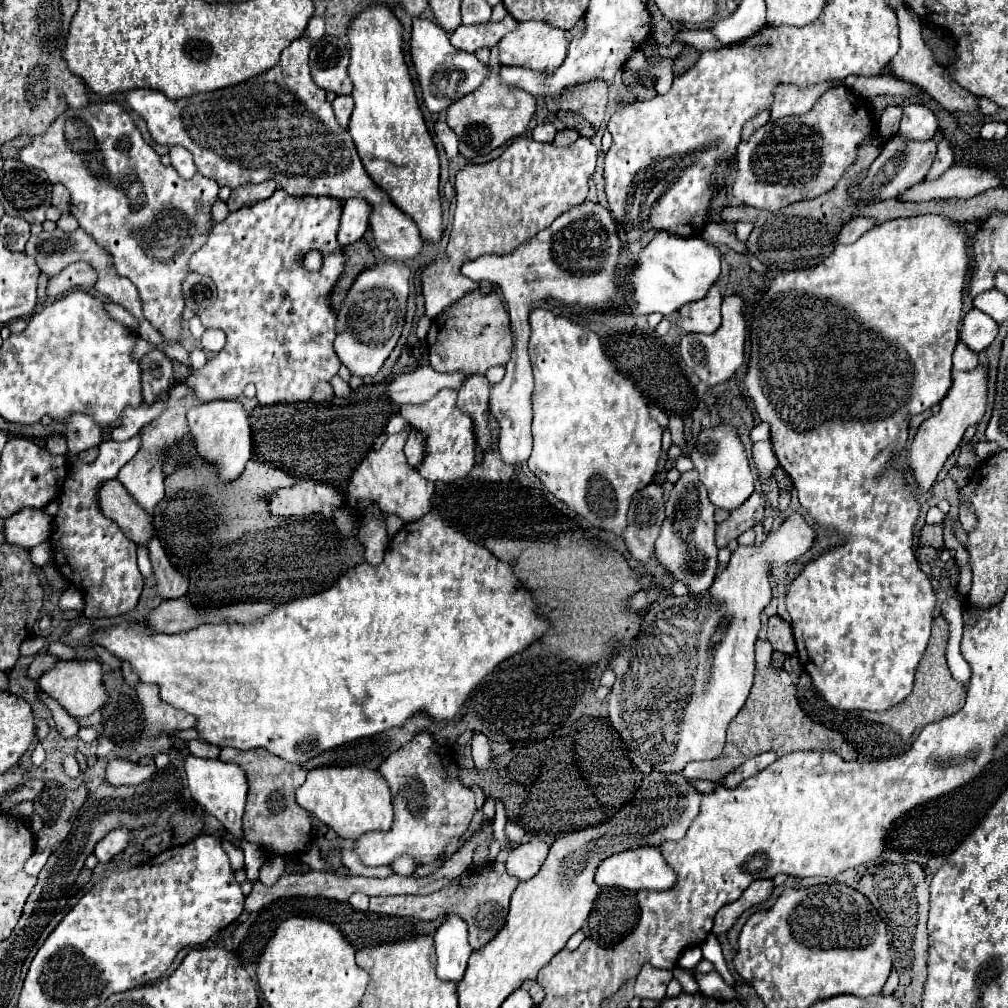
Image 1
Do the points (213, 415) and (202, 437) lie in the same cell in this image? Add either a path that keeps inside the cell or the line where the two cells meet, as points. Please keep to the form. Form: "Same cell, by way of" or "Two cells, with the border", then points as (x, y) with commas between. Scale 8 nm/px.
Same cell, by way of (207, 426)

